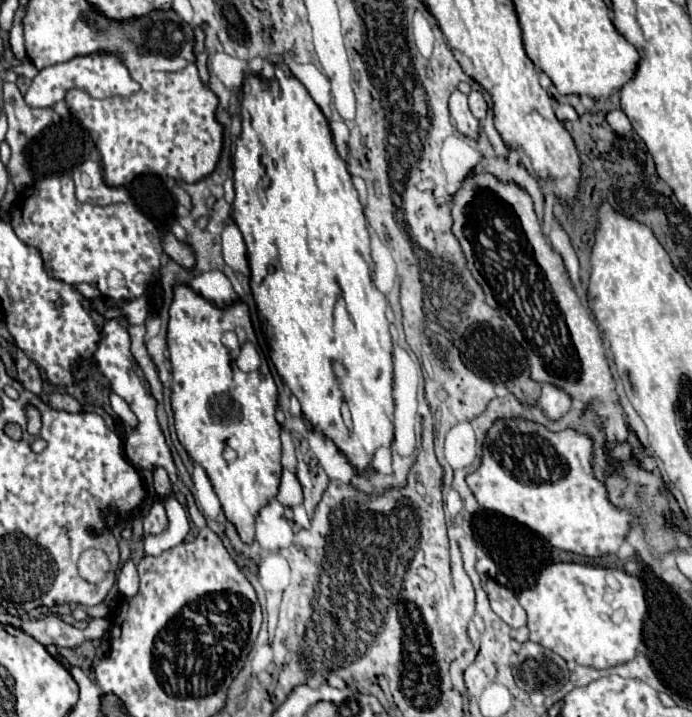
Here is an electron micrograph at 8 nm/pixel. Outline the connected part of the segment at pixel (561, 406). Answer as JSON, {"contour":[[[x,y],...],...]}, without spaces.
{"contour":[[[543,384],[539,406],[551,420],[559,420],[571,408],[571,404],[573,400],[567,396],[567,392],[563,392],[563,388],[555,388],[555,384]]]}

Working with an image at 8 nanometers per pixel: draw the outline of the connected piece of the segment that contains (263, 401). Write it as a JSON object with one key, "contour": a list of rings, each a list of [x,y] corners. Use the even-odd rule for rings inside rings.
{"contour":[[[187,284],[173,286],[173,302],[169,308],[169,330],[167,330],[167,348],[171,360],[171,406],[175,412],[175,428],[181,444],[187,454],[201,462],[209,480],[213,482],[215,494],[221,500],[225,516],[235,524],[243,542],[251,542],[255,538],[255,516],[271,498],[275,498],[279,480],[281,480],[281,426],[275,420],[275,404],[277,404],[277,384],[271,376],[269,364],[263,362],[257,372],[241,372],[235,366],[235,350],[229,350],[221,344],[221,336],[225,332],[235,332],[241,342],[251,340],[257,342],[247,304],[235,300],[227,306],[215,306],[211,300],[197,294]],[[231,446],[237,452],[237,460],[233,464],[225,462],[223,448]]]}

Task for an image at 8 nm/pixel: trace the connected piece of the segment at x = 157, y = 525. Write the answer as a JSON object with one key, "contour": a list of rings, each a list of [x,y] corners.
{"contour":[[[155,502],[145,514],[143,514],[143,532],[145,534],[159,534],[167,528],[167,516],[161,502]]]}

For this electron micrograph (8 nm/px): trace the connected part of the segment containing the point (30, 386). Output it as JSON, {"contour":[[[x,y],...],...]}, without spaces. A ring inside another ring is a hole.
{"contour":[[[17,350],[17,380],[29,390],[29,392],[35,392],[35,394],[41,394],[43,392],[43,380],[41,380],[41,372],[37,368],[37,364],[33,360],[29,360],[27,356],[23,356],[19,350]]]}

